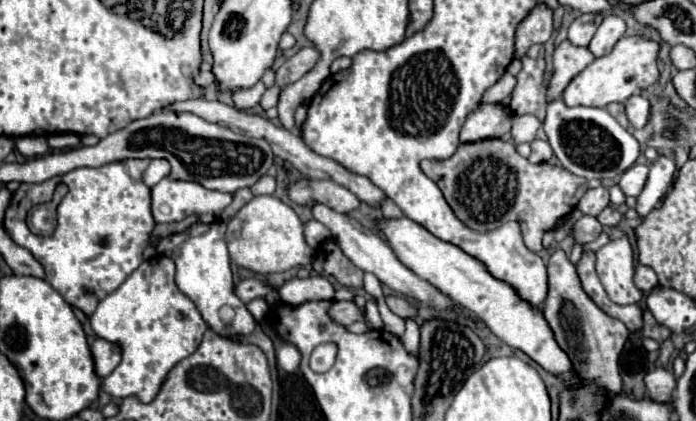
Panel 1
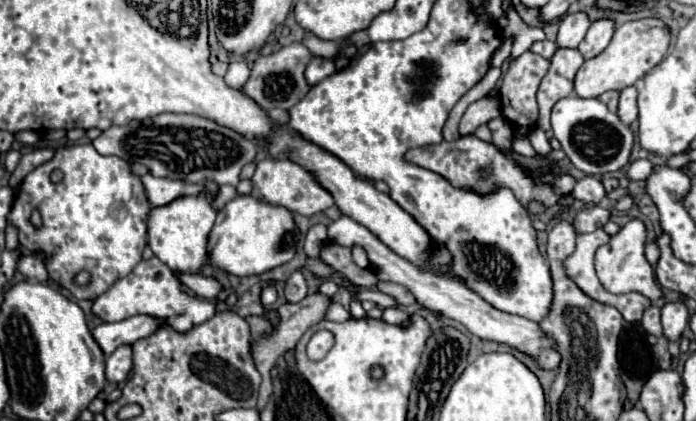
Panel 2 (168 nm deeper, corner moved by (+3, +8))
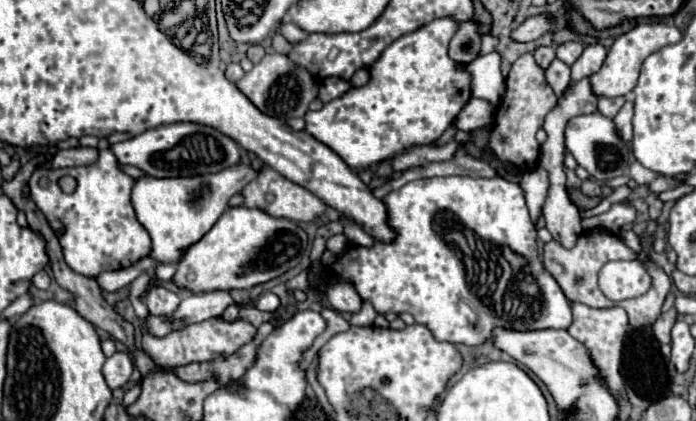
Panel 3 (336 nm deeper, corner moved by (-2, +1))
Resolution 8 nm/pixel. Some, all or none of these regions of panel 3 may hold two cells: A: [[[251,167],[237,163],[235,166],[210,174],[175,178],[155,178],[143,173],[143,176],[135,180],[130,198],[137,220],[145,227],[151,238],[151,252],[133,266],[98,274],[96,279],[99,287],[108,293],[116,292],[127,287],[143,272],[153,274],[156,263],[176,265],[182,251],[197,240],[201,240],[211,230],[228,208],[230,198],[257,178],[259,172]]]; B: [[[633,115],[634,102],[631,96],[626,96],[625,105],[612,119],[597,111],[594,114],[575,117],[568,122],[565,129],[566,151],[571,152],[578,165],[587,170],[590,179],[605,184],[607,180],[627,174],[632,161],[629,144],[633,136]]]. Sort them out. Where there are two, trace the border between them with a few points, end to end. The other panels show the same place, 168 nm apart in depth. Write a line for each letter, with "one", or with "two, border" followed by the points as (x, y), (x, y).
A: one
B: two, border (612, 119), (611, 121), (614, 124), (616, 133), (628, 144)

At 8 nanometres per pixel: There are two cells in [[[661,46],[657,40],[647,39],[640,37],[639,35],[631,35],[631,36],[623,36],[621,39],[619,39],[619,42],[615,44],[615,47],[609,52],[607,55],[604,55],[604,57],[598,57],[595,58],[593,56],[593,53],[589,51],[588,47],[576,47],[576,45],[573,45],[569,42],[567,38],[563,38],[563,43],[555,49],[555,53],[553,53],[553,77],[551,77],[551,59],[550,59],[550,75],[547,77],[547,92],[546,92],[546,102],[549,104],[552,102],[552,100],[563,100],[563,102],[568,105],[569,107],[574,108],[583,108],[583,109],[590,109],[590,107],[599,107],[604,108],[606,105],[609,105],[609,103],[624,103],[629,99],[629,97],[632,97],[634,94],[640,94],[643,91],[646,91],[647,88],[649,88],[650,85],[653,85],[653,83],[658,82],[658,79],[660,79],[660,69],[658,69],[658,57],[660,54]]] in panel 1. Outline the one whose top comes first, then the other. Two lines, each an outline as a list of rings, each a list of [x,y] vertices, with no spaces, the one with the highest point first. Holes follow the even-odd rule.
[[[639,35],[623,36],[615,47],[604,57],[598,57],[583,69],[567,85],[561,100],[569,107],[590,109],[604,108],[609,103],[624,103],[634,94],[646,91],[650,85],[660,79],[658,57],[661,46],[657,40]]]
[[[563,38],[563,43],[555,49],[555,53],[553,53],[553,77],[551,77],[551,59],[550,59],[550,75],[547,77],[547,92],[546,92],[546,102],[549,104],[552,102],[552,100],[560,100],[563,95],[563,91],[567,88],[567,85],[571,83],[571,81],[578,75],[578,73],[581,73],[583,69],[586,69],[589,64],[591,64],[592,61],[596,59],[593,56],[593,53],[589,51],[588,47],[576,47],[576,45],[573,45],[569,42],[567,38]]]

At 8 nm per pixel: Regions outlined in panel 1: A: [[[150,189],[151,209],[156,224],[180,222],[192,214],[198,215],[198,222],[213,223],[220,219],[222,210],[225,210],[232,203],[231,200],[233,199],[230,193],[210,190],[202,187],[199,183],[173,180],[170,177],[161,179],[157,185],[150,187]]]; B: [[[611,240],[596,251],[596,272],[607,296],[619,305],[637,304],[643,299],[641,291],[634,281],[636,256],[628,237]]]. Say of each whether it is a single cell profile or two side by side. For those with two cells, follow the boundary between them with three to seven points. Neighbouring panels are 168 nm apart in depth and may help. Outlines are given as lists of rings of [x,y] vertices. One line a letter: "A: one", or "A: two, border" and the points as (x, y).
A: one
B: one

